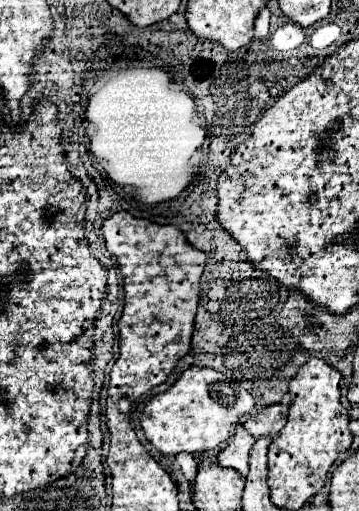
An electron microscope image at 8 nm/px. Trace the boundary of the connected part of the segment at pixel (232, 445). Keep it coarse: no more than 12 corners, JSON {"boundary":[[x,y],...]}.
{"boundary":[[243,427],[227,441],[217,461],[237,469],[249,471],[253,437]]}

